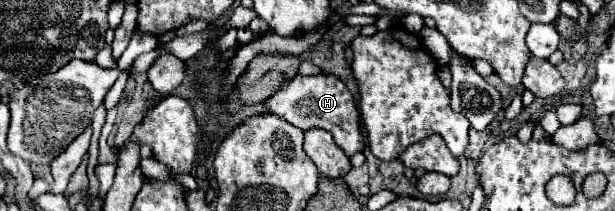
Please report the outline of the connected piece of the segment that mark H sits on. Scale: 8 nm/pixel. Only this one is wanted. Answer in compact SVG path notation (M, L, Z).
M323 73L311 75L311 77L295 75L273 97L269 97L267 105L273 115L283 117L285 121L299 127L301 131L307 131L307 125L319 125L321 129L329 131L335 143L339 145L339 149L343 149L347 157L363 151L363 137L361 137L361 125L359 125L361 119L359 119L359 111L355 107L353 95L345 87L345 83L333 75L323 75Z

